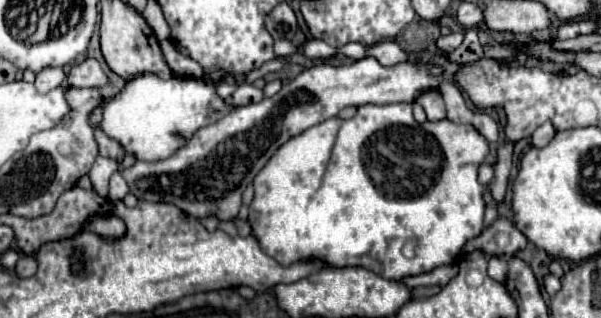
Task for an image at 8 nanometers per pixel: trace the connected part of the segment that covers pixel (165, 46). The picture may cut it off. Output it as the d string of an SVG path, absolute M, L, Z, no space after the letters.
M171 40L160 42L160 47L163 49L163 57L167 61L167 65L171 67L175 77L193 77L193 79L201 79L203 77L203 69L197 61L193 61L187 55L181 55Z

